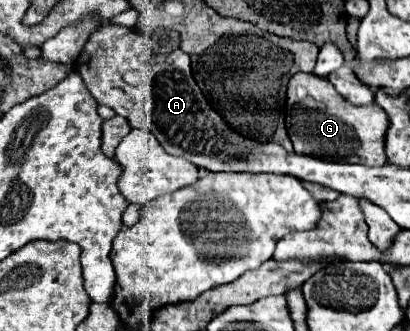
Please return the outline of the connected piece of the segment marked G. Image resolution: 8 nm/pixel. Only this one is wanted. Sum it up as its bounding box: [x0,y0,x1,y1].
[287,73,389,167]

